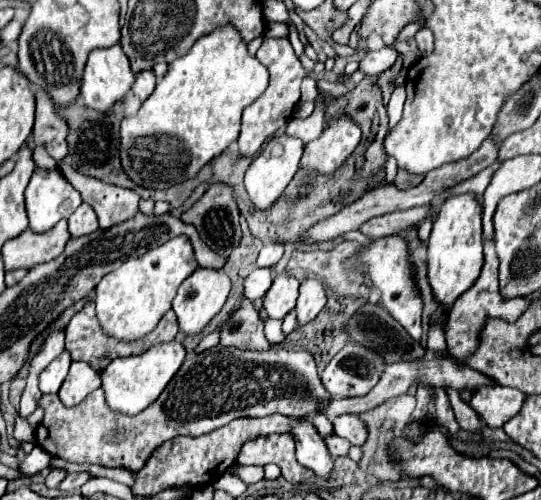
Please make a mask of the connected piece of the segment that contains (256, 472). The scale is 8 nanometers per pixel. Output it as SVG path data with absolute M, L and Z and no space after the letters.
M236 465L238 469L238 477L246 483L258 483L264 479L264 469L262 467L244 467L244 465Z

